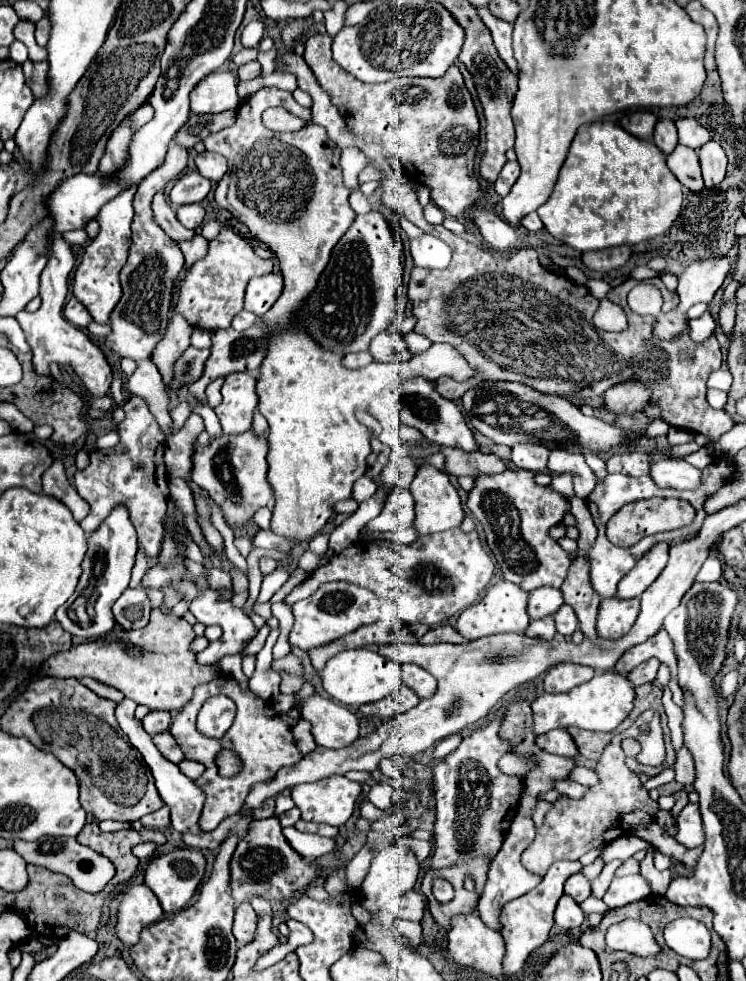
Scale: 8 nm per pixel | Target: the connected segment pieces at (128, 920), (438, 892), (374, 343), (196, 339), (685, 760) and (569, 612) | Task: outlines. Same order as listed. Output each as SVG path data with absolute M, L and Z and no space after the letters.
M145 884L131 886L119 904L117 910L117 926L115 936L125 944L133 946L139 942L139 932L161 920L163 910L159 906L159 900Z
M435 880L435 884L433 884L433 894L435 894L435 898L439 900L439 902L449 902L451 898L454 897L454 891L449 882L445 882L445 880Z
M399 320L371 340L369 354L375 362L405 362L413 358L403 334L399 332Z
M195 328L193 334L191 334L191 344L193 344L195 348L209 348L209 346L211 346L209 332L207 332L207 330L199 330L199 328Z
M681 746L681 750L677 752L675 780L685 788L689 788L695 782L695 760L693 760L691 752L687 750L687 746Z
M563 604L561 610L557 610L557 614L553 614L553 618L555 618L559 634L571 636L577 630L577 616L573 614L573 608L569 604Z

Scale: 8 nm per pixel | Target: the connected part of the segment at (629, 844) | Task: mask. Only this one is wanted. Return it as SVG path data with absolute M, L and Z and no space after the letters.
M625 834L625 836L613 840L613 842L601 852L601 858L603 858L605 862L611 862L611 860L615 860L615 858L627 860L627 858L631 858L635 852L639 852L639 850L649 850L649 842L645 842L645 840L637 838L637 836Z

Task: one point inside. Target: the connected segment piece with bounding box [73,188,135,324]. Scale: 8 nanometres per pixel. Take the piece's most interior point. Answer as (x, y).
(96, 284)

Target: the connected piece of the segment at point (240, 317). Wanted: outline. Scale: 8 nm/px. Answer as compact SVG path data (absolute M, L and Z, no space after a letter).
M241 310L235 318L233 318L233 322L231 322L231 328L235 328L235 330L239 330L239 332L243 332L243 330L247 330L249 326L253 326L255 324L255 316L251 314L251 312L247 312L247 310Z

